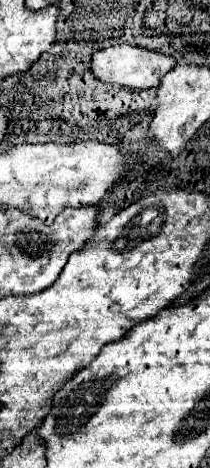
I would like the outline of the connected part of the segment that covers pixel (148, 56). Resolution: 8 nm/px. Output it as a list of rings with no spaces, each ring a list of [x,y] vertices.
[[[117,44],[117,46],[107,46],[97,52],[93,52],[93,62],[91,70],[97,78],[117,84],[117,86],[127,86],[127,88],[157,88],[161,78],[169,72],[169,68],[175,66],[177,60],[169,54],[153,52],[153,50],[143,50],[139,46],[131,44]]]

